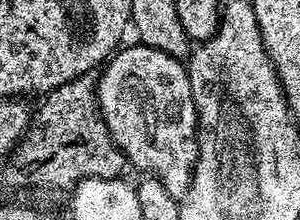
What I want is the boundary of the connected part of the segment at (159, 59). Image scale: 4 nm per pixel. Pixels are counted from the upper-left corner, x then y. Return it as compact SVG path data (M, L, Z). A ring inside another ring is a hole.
M123 46L115 51L101 68L102 76L99 74L96 79L98 108L102 110L102 119L110 131L112 141L125 153L127 164L134 165L137 159L150 159L153 178L159 179L168 193L180 201L190 187L198 160L198 114L190 92L190 77L187 68L168 53L151 47L133 46Z

